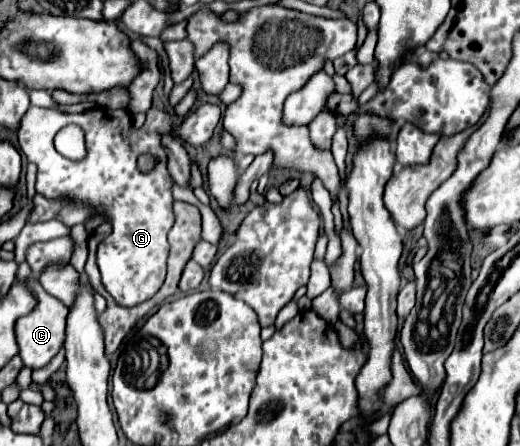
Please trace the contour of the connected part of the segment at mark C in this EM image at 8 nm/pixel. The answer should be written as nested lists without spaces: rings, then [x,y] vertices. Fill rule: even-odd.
[[[26,262],[20,264],[16,278],[24,280],[28,284],[28,288],[38,298],[36,310],[32,310],[32,314],[26,314],[24,318],[20,318],[20,322],[16,322],[16,338],[20,342],[20,358],[24,360],[26,366],[30,366],[32,370],[38,370],[38,368],[44,368],[60,352],[60,348],[66,342],[66,314],[68,314],[68,308],[58,298],[44,292],[44,288],[32,276],[30,266]]]

